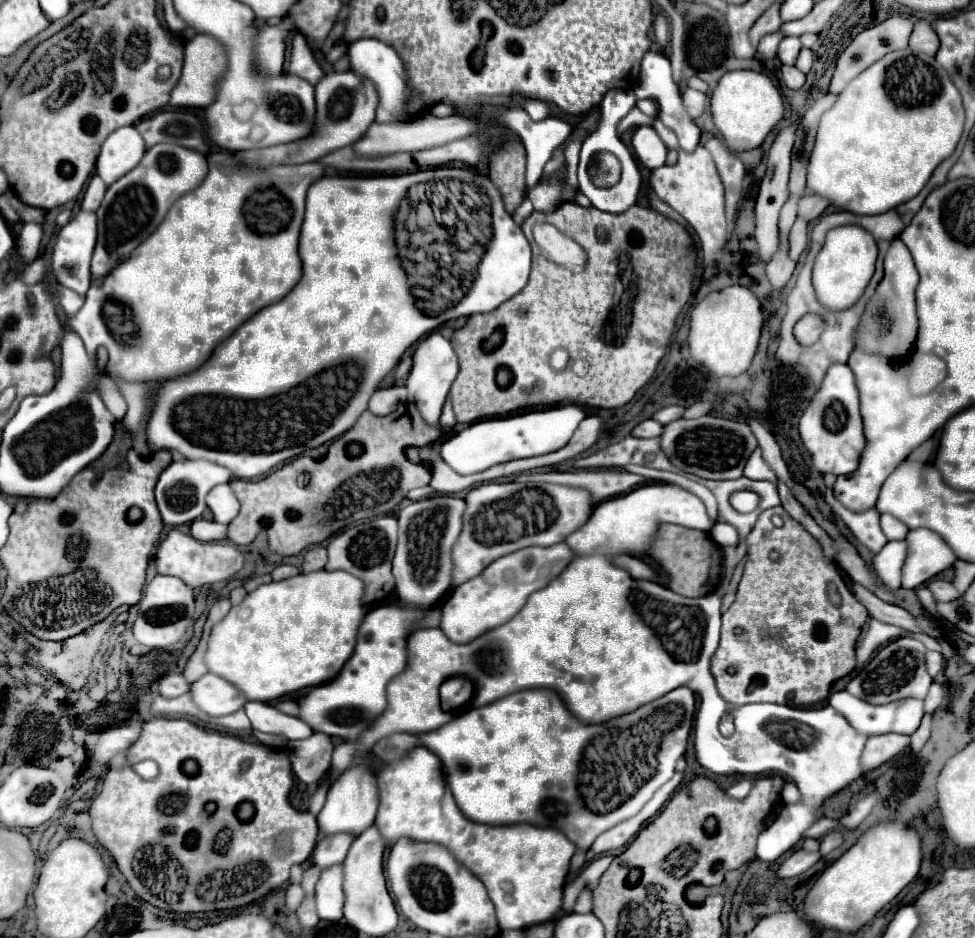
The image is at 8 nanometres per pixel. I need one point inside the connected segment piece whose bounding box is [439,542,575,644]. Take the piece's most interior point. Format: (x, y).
(488, 600)

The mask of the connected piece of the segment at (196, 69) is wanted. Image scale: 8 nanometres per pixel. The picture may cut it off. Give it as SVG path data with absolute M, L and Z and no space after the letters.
M197 34L195 38L185 42L185 62L183 62L183 74L177 82L177 86L171 92L171 104L183 106L183 108L205 108L215 100L215 80L219 80L221 72L227 66L227 56L223 46L211 36Z

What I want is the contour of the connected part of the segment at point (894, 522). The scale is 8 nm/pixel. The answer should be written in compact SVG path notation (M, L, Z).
M889 514L881 516L881 528L883 528L883 534L887 536L887 540L903 540L909 530L903 522L899 522L897 518L893 518Z

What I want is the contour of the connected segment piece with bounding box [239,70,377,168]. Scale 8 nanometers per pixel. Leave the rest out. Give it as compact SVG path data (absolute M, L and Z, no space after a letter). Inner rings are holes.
M351 70L347 72L331 72L327 74L317 86L315 86L315 122L313 132L303 138L295 140L291 144L277 144L275 148L263 148L263 150L245 150L239 152L241 164L255 166L255 168L267 168L271 164L305 164L305 162L317 162L323 156L327 156L333 150L339 150L343 146L353 144L359 140L369 124L375 120L375 108L377 108L377 94L371 82L361 80ZM363 82L363 88L361 88Z

